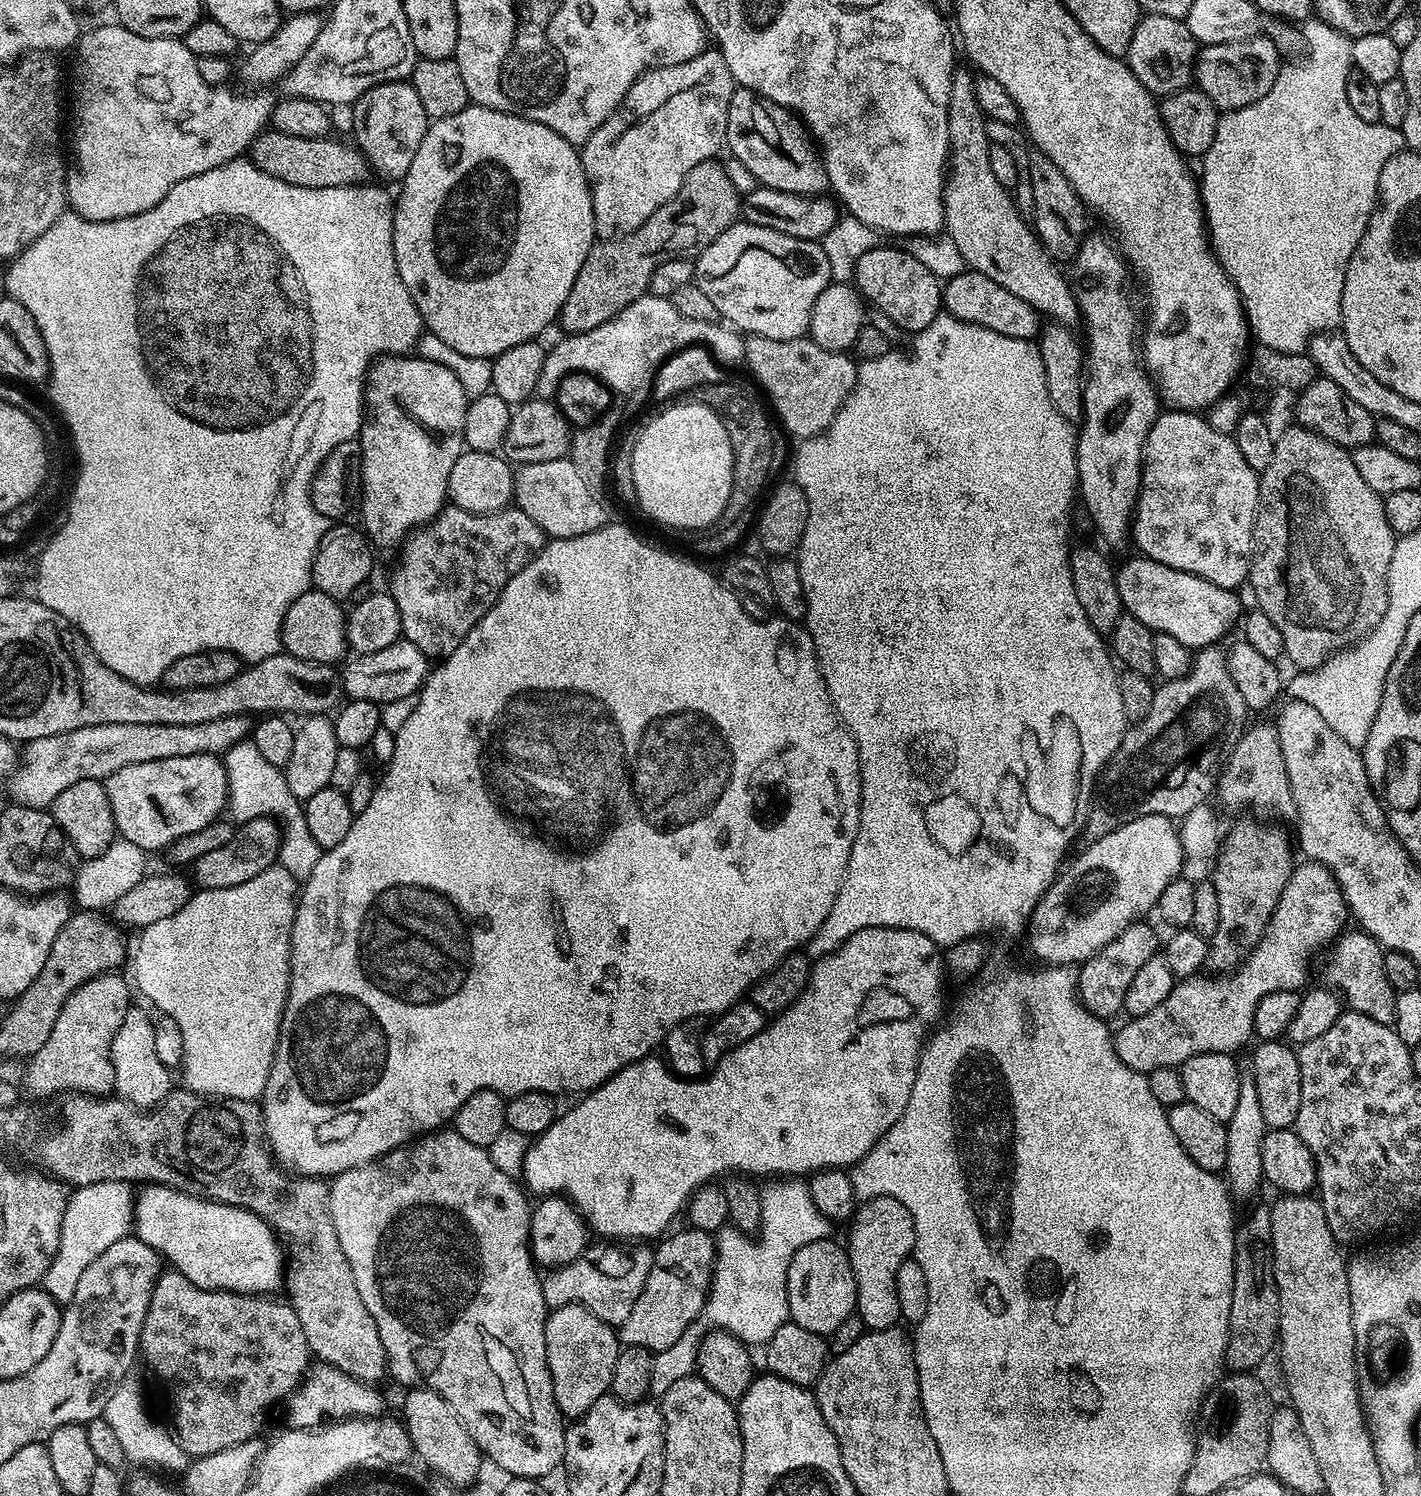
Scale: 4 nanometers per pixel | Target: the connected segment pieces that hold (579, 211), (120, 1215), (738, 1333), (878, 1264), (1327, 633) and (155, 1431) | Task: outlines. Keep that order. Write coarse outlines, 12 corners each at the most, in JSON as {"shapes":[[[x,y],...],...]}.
{"shapes":[[[469,106],[395,197],[398,274],[470,358],[536,340],[598,240],[577,145]],[[127,1180],[76,1188],[58,1254],[42,1281],[57,1302],[74,1298],[82,1270],[129,1231]],[[807,1183],[715,1237],[703,1323],[749,1346],[789,1323],[790,1258],[818,1239]],[[874,1196],[852,1213],[846,1251],[865,1329],[902,1317],[898,1266],[916,1246],[902,1202]],[[1309,428],[1259,473],[1247,583],[1293,669],[1386,614],[1398,537]],[[135,1378],[106,1402],[125,1461],[183,1473],[190,1458]]]}

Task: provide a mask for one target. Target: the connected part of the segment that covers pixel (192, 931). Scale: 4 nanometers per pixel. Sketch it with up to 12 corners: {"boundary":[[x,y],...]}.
{"boundary":[[298,882],[201,887],[134,944],[183,1087],[259,1101]]}

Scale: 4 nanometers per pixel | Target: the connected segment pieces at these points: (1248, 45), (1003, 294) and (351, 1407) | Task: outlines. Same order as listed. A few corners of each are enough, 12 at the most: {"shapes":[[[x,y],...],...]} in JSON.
{"shapes":[[[1274,42],[1203,45],[1194,84],[1218,110],[1265,96],[1282,61]],[[971,270],[942,288],[947,315],[1035,341],[1042,320],[1010,290]],[[313,1363],[288,1428],[379,1416],[379,1387]]]}

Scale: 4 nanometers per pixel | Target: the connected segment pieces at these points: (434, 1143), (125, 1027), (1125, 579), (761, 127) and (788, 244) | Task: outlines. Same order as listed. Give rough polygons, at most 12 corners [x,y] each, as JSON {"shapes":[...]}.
{"shapes":[[[437,1130],[338,1174],[387,1375],[564,1462],[525,1189]],[[129,1007],[111,1046],[117,1095],[145,1110],[172,1090],[151,1015]],[[1143,554],[1116,568],[1121,609],[1189,650],[1242,616],[1233,589]],[[748,88],[726,148],[757,185],[819,197],[830,185],[804,121]],[[737,222],[694,283],[744,334],[799,340],[823,243]]]}

